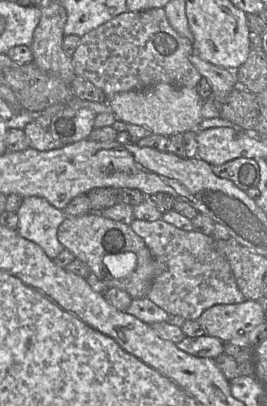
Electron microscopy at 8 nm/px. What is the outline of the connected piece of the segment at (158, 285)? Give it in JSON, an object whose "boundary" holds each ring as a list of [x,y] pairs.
{"boundary":[[[134,219],[130,226],[144,239],[154,258],[165,265],[165,270],[154,279],[146,297],[169,315],[197,320],[214,305],[236,304],[246,300],[228,260],[215,248],[213,236],[195,230],[182,230],[163,219],[152,222]]]}

